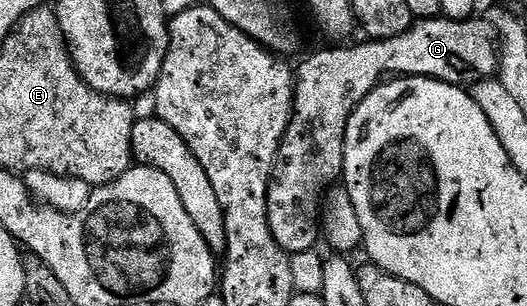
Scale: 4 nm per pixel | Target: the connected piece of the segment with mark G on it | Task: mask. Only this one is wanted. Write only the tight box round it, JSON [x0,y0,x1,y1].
[266,17,499,255]

